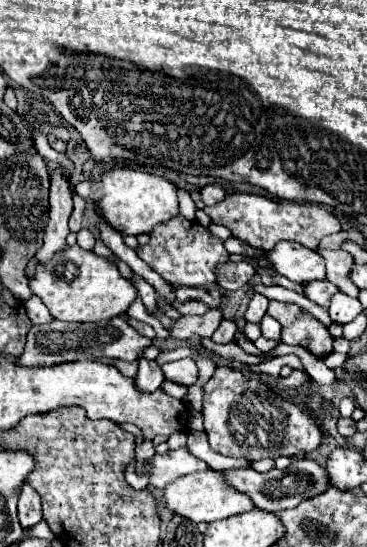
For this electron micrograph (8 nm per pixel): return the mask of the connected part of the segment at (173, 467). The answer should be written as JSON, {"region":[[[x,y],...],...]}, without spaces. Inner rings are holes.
{"region":[[[183,446],[179,450],[169,450],[163,456],[155,454],[151,458],[151,464],[153,464],[153,470],[145,468],[145,474],[149,476],[149,482],[155,488],[165,488],[167,484],[171,484],[173,480],[177,480],[185,474],[209,468],[207,462],[195,458],[187,446]]]}

